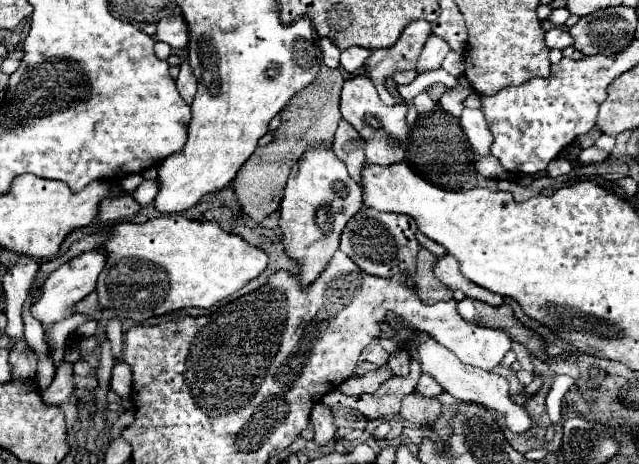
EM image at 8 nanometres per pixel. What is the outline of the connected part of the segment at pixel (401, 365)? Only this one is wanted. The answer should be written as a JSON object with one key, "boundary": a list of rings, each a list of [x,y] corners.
{"boundary":[[[397,351],[389,357],[387,367],[393,371],[393,375],[397,377],[407,377],[409,375],[409,357],[405,351]]]}

